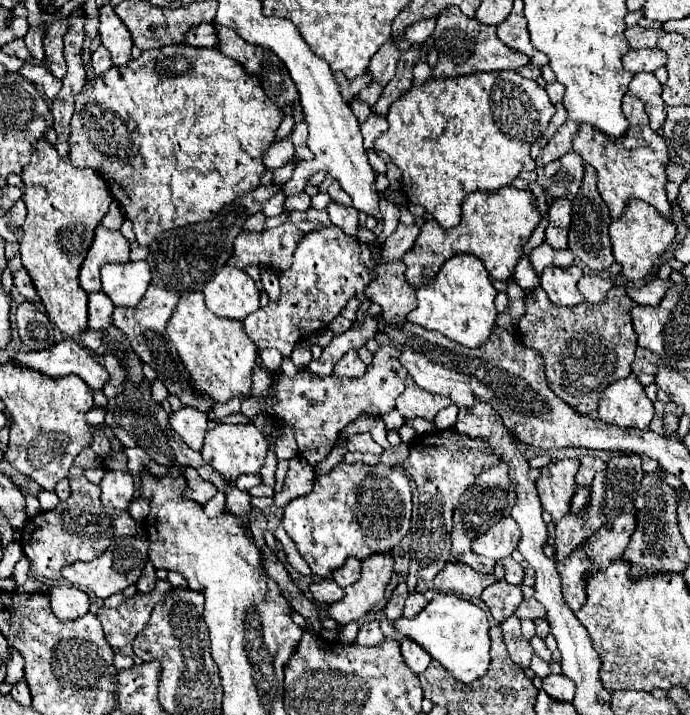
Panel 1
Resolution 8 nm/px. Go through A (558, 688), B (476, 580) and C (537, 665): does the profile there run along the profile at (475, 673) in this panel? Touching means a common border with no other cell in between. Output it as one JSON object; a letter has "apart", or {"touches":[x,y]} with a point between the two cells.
{"A":"apart","B":{"touches":[455,594]},"C":"apart"}

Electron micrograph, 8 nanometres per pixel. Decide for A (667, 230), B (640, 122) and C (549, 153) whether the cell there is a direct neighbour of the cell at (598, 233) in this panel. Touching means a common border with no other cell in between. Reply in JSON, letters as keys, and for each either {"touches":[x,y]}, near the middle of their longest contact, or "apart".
{"A":{"touches":[611,241]},"B":{"touches":[598,190]},"C":"apart"}

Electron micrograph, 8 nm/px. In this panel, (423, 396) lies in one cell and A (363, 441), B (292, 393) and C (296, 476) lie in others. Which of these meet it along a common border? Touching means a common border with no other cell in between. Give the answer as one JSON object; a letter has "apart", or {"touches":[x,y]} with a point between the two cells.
{"A":"apart","B":{"touches":[401,393]},"C":"apart"}

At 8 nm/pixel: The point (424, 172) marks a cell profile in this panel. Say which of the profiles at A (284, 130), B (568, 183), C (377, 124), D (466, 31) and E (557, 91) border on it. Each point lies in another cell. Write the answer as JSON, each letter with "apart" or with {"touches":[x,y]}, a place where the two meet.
{"A":"apart","B":{"touches":[526,170]},"C":{"touches":[383,133]},"D":{"touches":[475,73]},"E":{"touches":[548,96]}}

